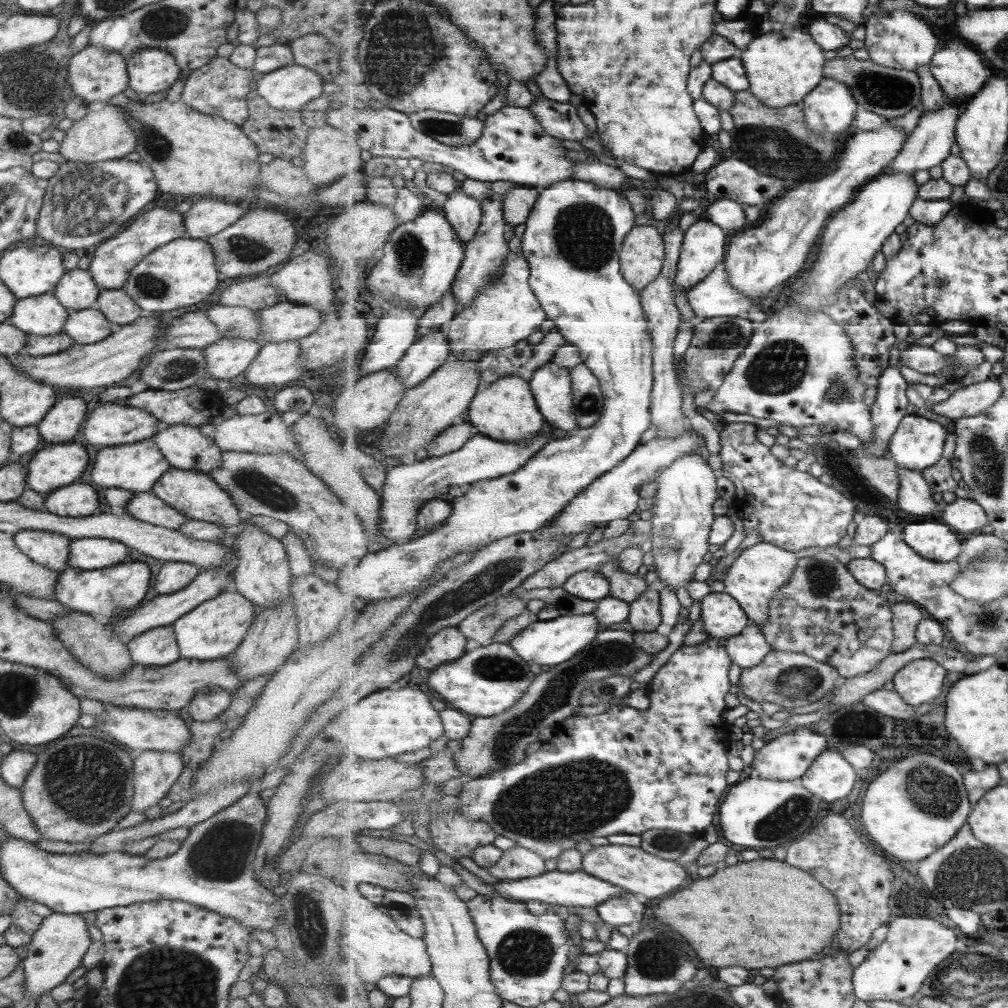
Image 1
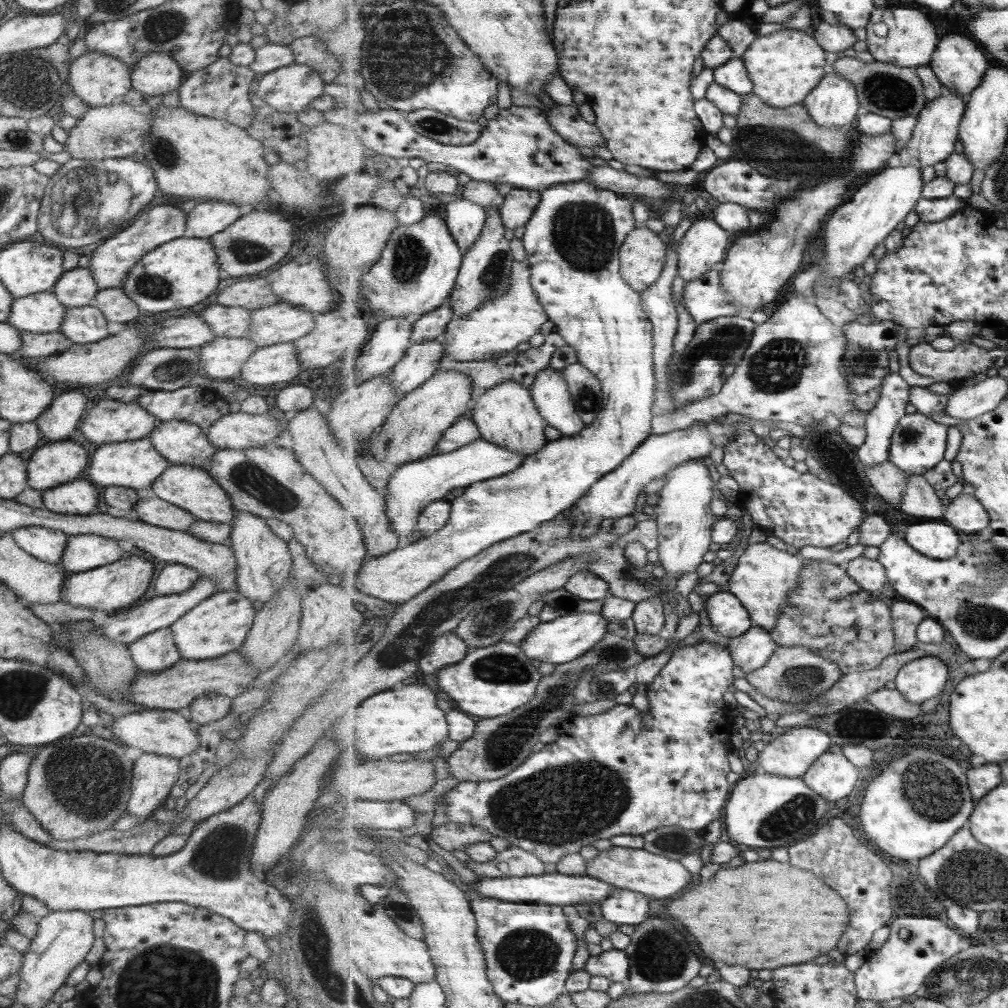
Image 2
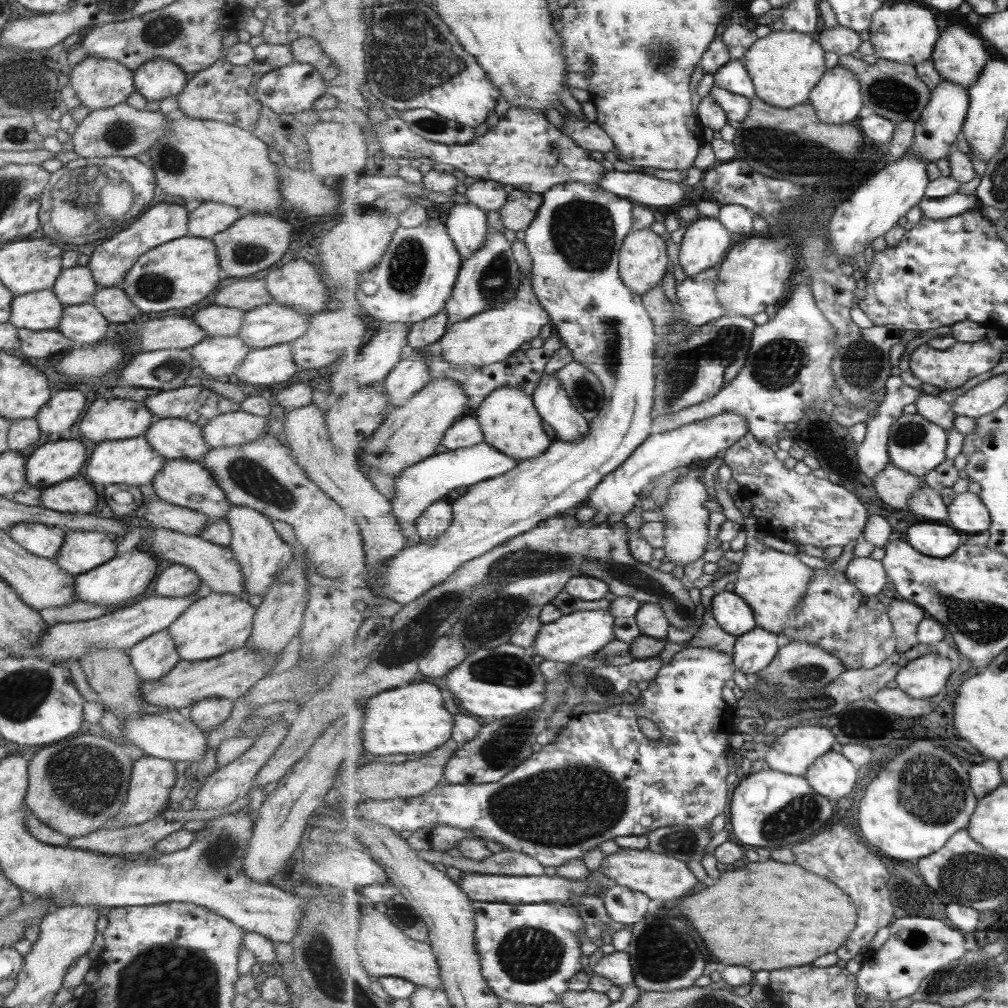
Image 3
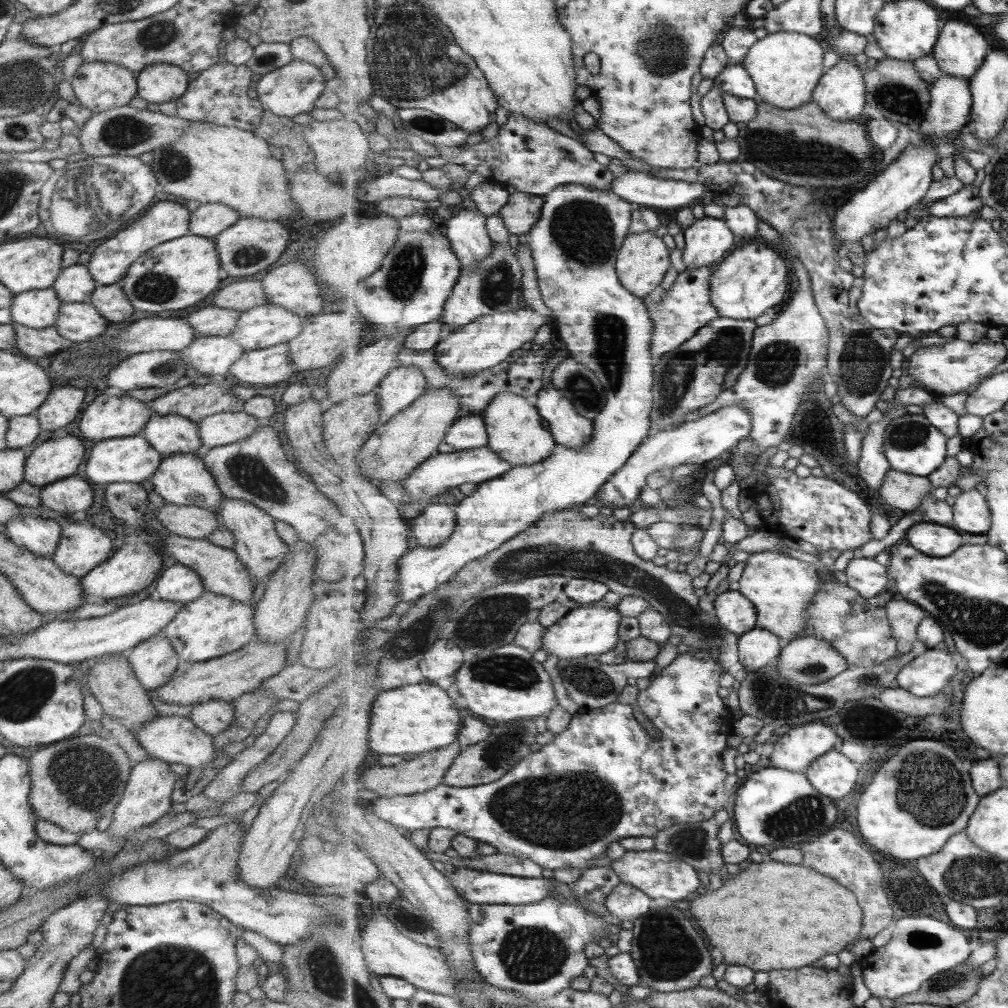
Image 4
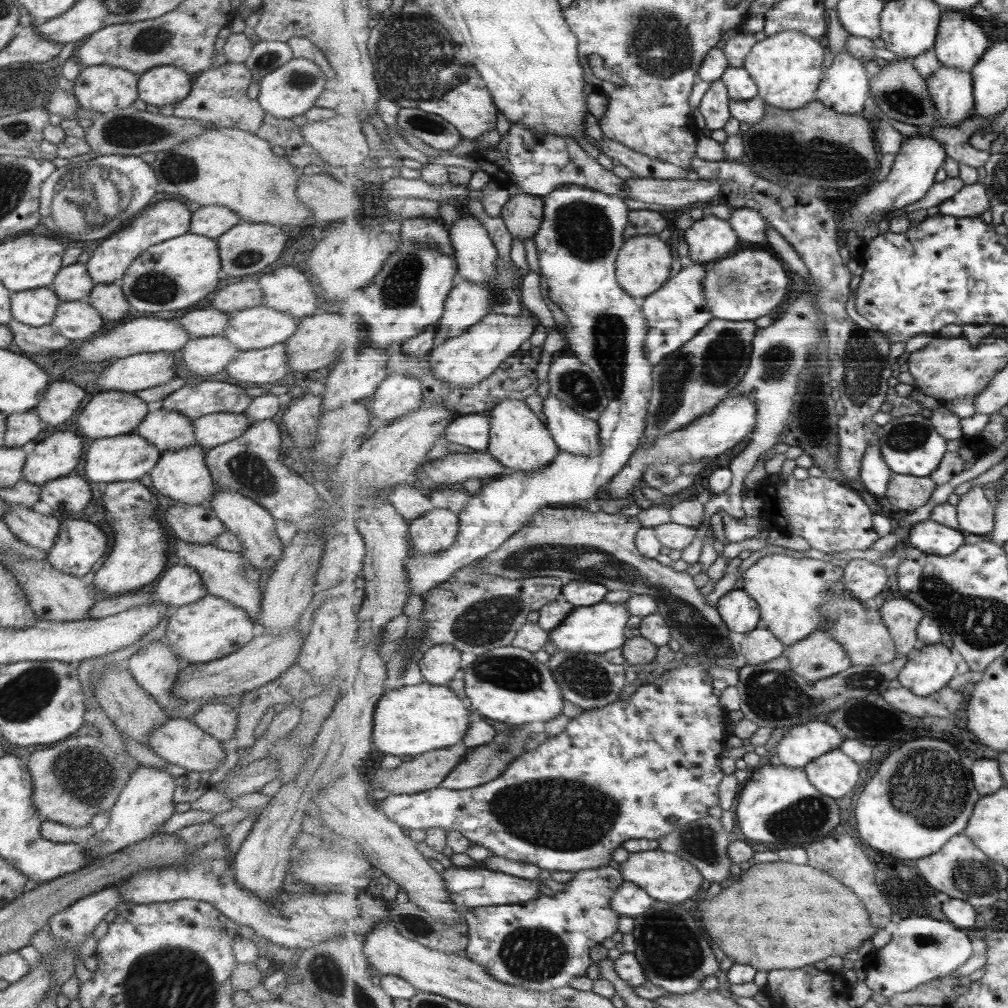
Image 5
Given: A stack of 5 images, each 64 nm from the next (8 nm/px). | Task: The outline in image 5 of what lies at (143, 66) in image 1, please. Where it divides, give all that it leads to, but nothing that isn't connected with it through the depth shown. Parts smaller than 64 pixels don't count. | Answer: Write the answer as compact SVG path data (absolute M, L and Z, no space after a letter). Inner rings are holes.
M171 65L153 66L145 70L137 81L139 100L153 106L175 104L191 90L191 78L180 68Z

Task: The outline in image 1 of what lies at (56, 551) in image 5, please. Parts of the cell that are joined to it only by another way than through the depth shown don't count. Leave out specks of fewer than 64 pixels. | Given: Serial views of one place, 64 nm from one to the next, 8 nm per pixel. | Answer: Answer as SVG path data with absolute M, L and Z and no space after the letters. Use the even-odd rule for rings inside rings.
M76 538L69 541L67 565L79 570L95 570L130 560L129 548L108 538Z

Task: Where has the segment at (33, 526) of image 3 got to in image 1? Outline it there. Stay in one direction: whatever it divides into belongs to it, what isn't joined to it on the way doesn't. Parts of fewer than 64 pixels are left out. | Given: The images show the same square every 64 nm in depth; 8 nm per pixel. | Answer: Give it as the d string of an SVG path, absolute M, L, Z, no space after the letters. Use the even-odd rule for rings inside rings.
M21 531L13 535L15 546L33 563L50 571L61 571L69 560L70 538L47 531Z

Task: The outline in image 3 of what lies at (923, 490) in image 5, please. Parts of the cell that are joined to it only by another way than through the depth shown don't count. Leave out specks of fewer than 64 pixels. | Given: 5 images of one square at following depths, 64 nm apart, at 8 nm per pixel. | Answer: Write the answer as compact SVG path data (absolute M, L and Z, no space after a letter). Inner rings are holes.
M889 462L885 466L883 472L879 472L873 480L874 486L879 496L887 502L887 505L893 508L907 511L909 509L909 498L913 496L913 492L917 492L922 488L924 479L909 474L897 465Z

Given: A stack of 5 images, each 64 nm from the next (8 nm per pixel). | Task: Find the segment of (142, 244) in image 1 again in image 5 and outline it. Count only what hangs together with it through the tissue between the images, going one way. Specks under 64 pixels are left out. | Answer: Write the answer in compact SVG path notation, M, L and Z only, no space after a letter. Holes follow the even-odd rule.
M161 200L157 204L149 204L139 216L128 223L127 228L111 234L95 248L91 256L82 258L87 275L94 284L119 283L129 264L149 246L188 233L191 214L186 206L177 200Z

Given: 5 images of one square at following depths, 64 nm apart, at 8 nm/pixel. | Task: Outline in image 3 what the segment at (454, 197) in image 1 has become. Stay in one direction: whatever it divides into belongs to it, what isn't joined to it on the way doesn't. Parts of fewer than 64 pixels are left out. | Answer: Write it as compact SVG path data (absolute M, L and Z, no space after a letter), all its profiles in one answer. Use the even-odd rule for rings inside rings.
M468 202L455 204L446 220L448 234L464 260L484 248L488 238L488 213Z

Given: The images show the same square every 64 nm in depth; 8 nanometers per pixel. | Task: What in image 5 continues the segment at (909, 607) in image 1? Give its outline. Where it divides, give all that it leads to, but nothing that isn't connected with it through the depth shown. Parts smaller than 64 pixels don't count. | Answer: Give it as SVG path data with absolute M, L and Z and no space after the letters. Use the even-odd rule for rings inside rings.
M905 598L888 600L880 608L885 624L896 641L900 656L911 654L918 639L918 630L927 611Z

